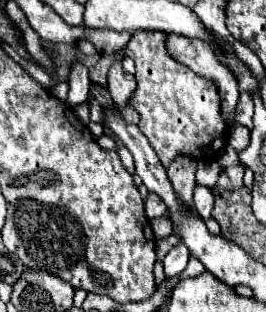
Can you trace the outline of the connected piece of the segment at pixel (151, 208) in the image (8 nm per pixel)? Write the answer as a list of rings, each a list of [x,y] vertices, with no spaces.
[[[148,193],[148,197],[144,199],[144,209],[148,219],[156,219],[156,217],[164,217],[168,213],[166,203],[162,203],[162,199],[158,199],[158,195]]]

